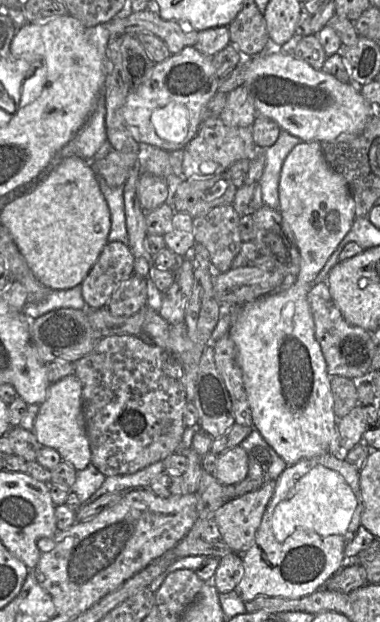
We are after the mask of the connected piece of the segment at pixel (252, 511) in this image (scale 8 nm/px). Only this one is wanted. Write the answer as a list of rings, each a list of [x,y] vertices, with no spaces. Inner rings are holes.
[[[275,482],[228,500],[214,514],[221,540],[243,555],[255,541],[257,529],[275,489]]]

